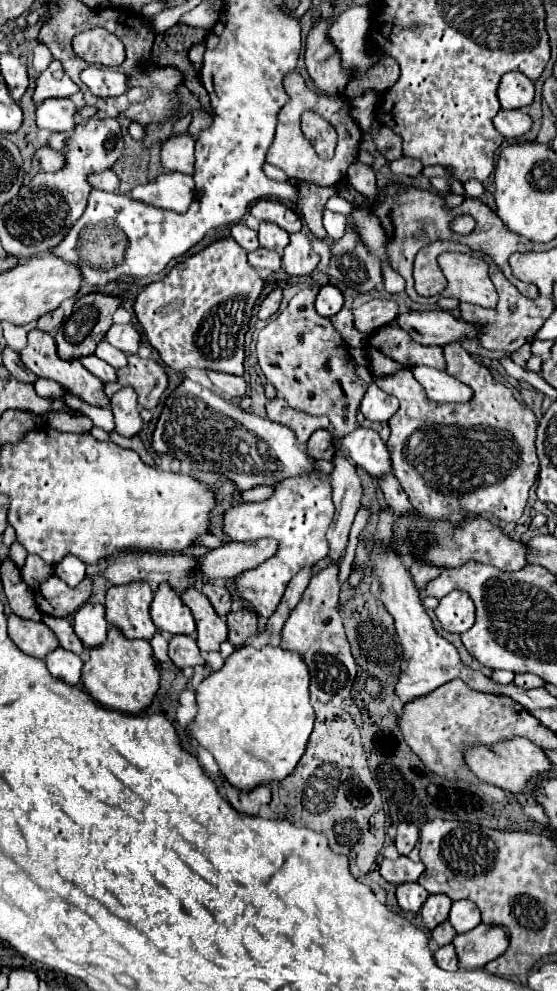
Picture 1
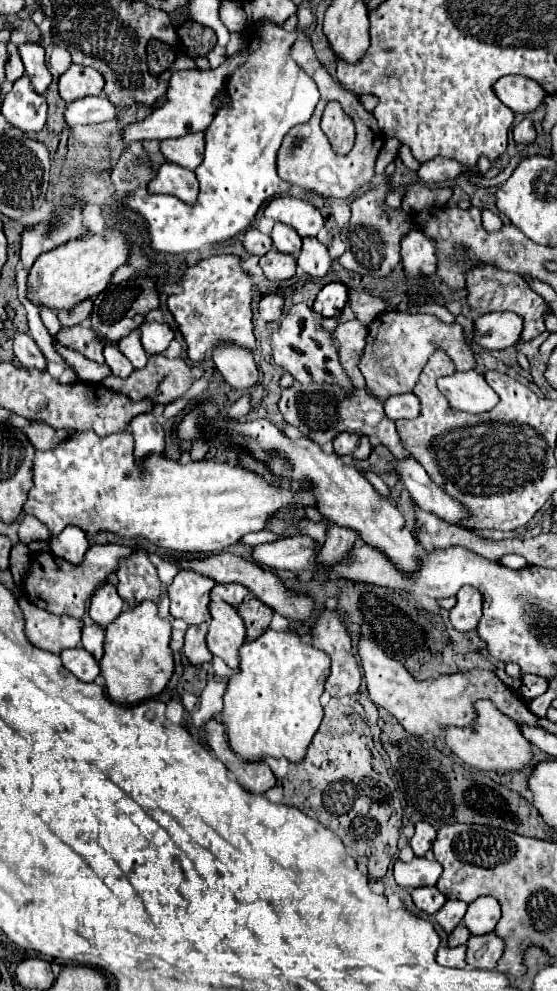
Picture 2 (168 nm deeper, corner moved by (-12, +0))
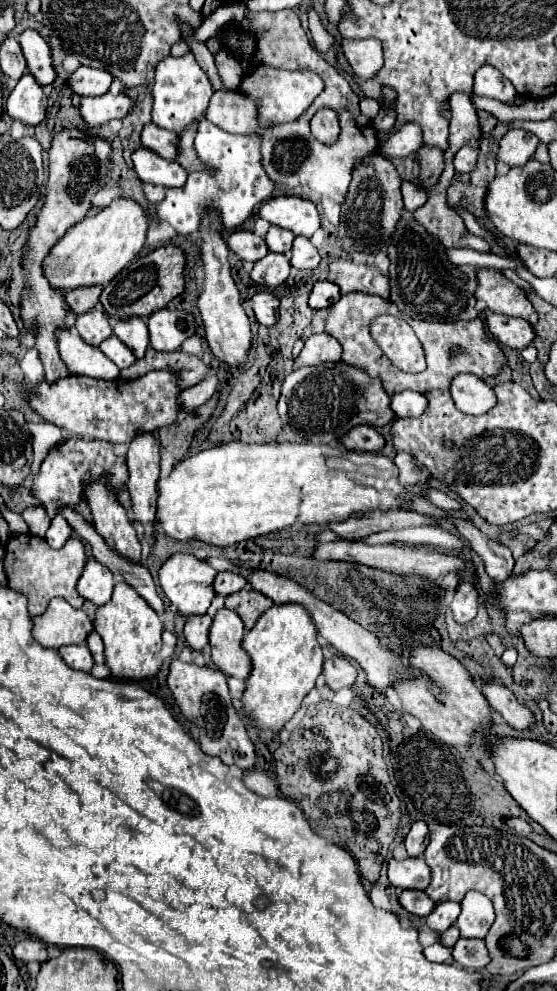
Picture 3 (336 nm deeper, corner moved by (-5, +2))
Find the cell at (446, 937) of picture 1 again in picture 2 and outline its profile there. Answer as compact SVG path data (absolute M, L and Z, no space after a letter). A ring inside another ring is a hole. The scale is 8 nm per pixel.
M460 922L460 924L452 930L452 934L448 936L448 946L460 946L460 944L466 944L468 938L470 938L470 932L468 932L468 928L464 926L464 922Z

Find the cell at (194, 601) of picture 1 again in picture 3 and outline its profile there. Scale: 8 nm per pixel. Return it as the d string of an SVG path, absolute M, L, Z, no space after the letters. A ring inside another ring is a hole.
M229 608L217 610L213 616L213 624L209 628L209 646L213 664L229 676L245 680L251 670L249 656L241 648L243 640L243 622L237 612Z

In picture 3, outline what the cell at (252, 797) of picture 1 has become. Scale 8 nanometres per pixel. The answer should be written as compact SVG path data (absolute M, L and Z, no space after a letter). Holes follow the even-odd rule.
M173 660L167 684L169 684L183 716L199 728L199 746L205 754L219 756L225 764L229 764L229 760L235 760L233 764L239 766L241 770L249 770L255 764L255 752L253 752L253 744L247 736L245 722L231 704L229 688L227 688L225 676L221 672L211 670L207 666L199 668L195 664Z

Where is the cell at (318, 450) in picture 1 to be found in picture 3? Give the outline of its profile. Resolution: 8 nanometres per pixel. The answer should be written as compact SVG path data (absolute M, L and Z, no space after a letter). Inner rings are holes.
M357 426L353 430L349 430L343 438L341 444L347 450L357 450L357 452L379 452L385 444L383 436L369 426Z

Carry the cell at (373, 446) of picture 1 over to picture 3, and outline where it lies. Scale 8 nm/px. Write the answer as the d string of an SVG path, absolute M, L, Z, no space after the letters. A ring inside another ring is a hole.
M447 516L447 520L457 528L457 532L471 542L471 548L483 558L485 564L485 572L489 574L489 578L493 580L505 580L505 576L509 576L513 572L515 560L511 556L511 550L499 542L491 542L485 534L481 534L475 524L471 520L463 520L463 518L455 518L455 516Z

